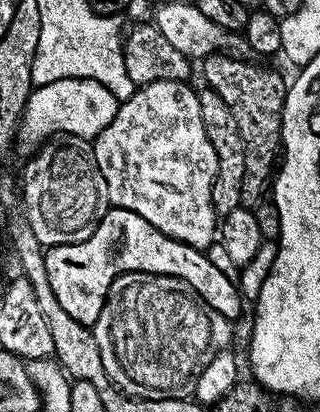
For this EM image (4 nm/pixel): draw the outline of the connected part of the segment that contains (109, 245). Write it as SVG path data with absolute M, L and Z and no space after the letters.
M107 208L92 235L80 243L52 245L45 250L48 283L56 303L81 325L93 326L100 315L110 290L110 284L121 273L155 273L186 281L206 304L207 310L225 319L235 319L242 313L244 298L233 276L229 277L203 250L188 247L152 227L148 219L140 219L136 211Z

